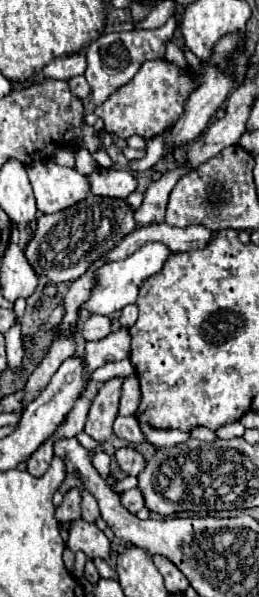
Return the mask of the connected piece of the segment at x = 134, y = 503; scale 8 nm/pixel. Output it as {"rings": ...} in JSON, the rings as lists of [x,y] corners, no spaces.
{"rings":[[[132,488],[132,490],[128,490],[128,492],[122,492],[122,504],[130,510],[130,512],[138,512],[138,510],[142,510],[142,506],[144,506],[144,498],[142,498],[142,494],[140,494],[140,490],[138,488]]]}

